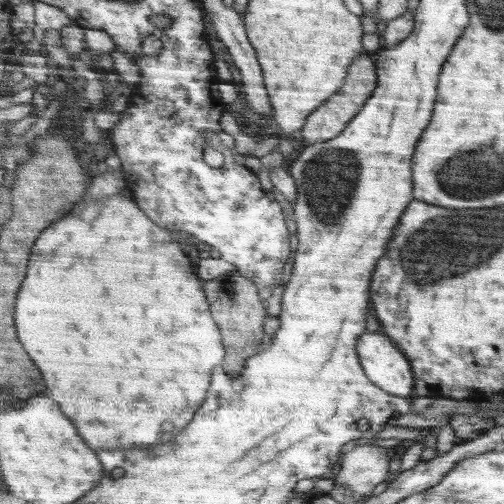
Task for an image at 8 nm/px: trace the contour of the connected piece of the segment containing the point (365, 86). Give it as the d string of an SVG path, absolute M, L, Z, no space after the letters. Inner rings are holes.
M365 54L360 56L360 60L356 60L356 64L352 64L352 68L348 68L348 84L344 84L342 92L332 96L332 100L328 100L328 104L324 104L324 108L320 108L320 112L312 112L312 116L308 116L308 124L304 124L304 128L302 128L302 136L308 144L334 139L346 128L348 122L356 116L356 112L362 108L366 98L370 98L372 90L376 88L377 75L374 72L374 66L375 64L372 64L368 54Z

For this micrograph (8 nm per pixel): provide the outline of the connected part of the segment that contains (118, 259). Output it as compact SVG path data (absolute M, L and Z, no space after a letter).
M121 193L114 194L106 200L80 200L74 204L72 216L64 216L50 224L38 238L31 252L30 266L27 268L26 279L19 288L20 296L15 301L16 332L20 332L20 342L32 360L36 360L36 368L44 372L44 380L48 384L48 392L72 420L76 420L76 428L80 428L80 436L92 444L96 450L112 450L112 448L142 448L150 444L172 442L174 436L192 420L194 412L206 398L206 390L210 386L210 374L214 366L224 360L224 346L220 340L220 332L212 322L208 302L200 288L200 280L194 274L190 258L180 250L180 246L172 240L172 236L156 226L151 217L142 214L143 209L132 198Z

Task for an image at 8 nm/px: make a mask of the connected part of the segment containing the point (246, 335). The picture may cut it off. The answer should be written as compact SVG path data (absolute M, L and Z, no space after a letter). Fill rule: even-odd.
M237 271L218 276L204 284L204 292L208 292L208 300L212 300L212 310L216 310L212 316L216 316L216 324L220 324L220 332L224 332L224 344L228 344L228 358L234 358L234 360L224 360L222 364L224 372L240 374L240 370L246 367L247 359L260 352L258 342L264 336L262 324L266 320L267 308L262 306L256 287ZM232 342L238 342L238 344L232 344Z

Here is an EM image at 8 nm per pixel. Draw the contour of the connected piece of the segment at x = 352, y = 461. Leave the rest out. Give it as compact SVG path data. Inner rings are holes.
M369 443L348 451L334 479L334 488L344 486L357 498L376 490L390 471L387 449Z

